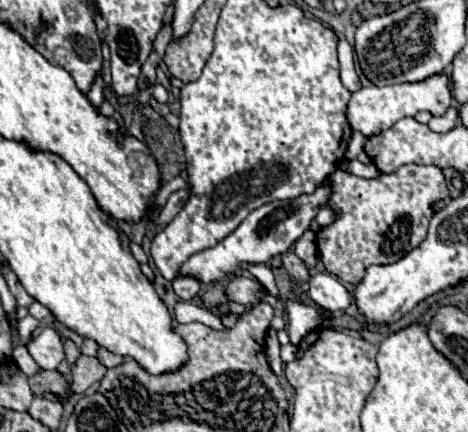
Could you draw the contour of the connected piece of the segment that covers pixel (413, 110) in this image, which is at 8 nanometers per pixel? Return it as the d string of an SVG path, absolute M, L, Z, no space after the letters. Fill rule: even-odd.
M442 72L440 76L428 76L428 80L420 80L420 82L392 84L392 86L382 86L382 88L378 88L378 86L360 88L358 92L352 94L346 116L348 116L352 130L362 132L364 136L374 136L382 130L388 130L402 116L414 116L422 110L428 110L434 116L440 116L446 112L450 102L452 102L450 78Z

